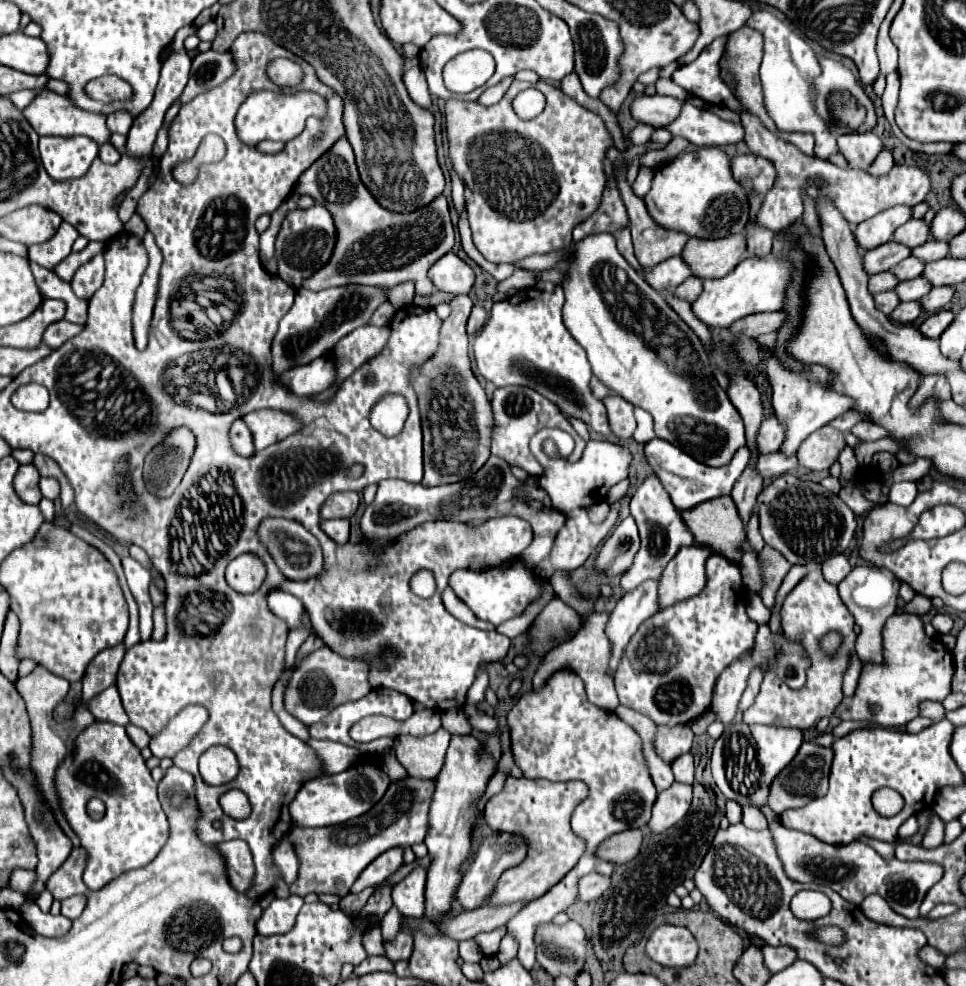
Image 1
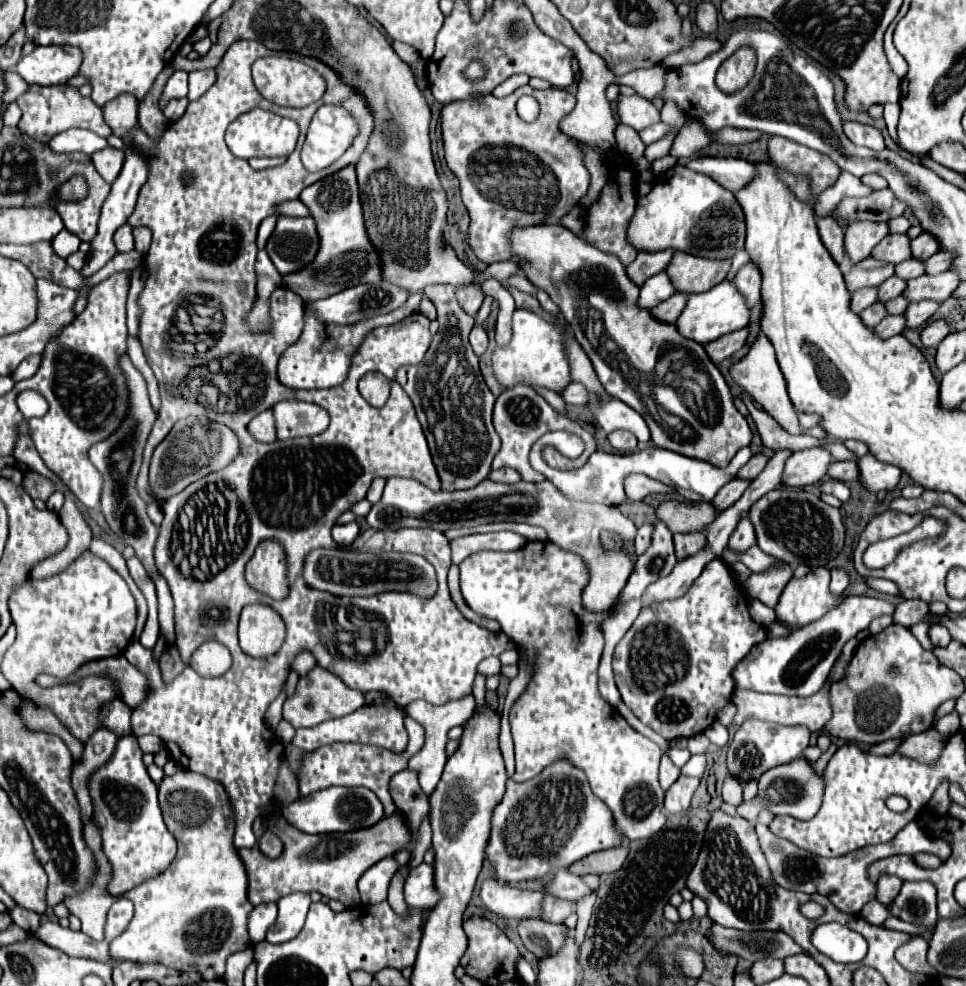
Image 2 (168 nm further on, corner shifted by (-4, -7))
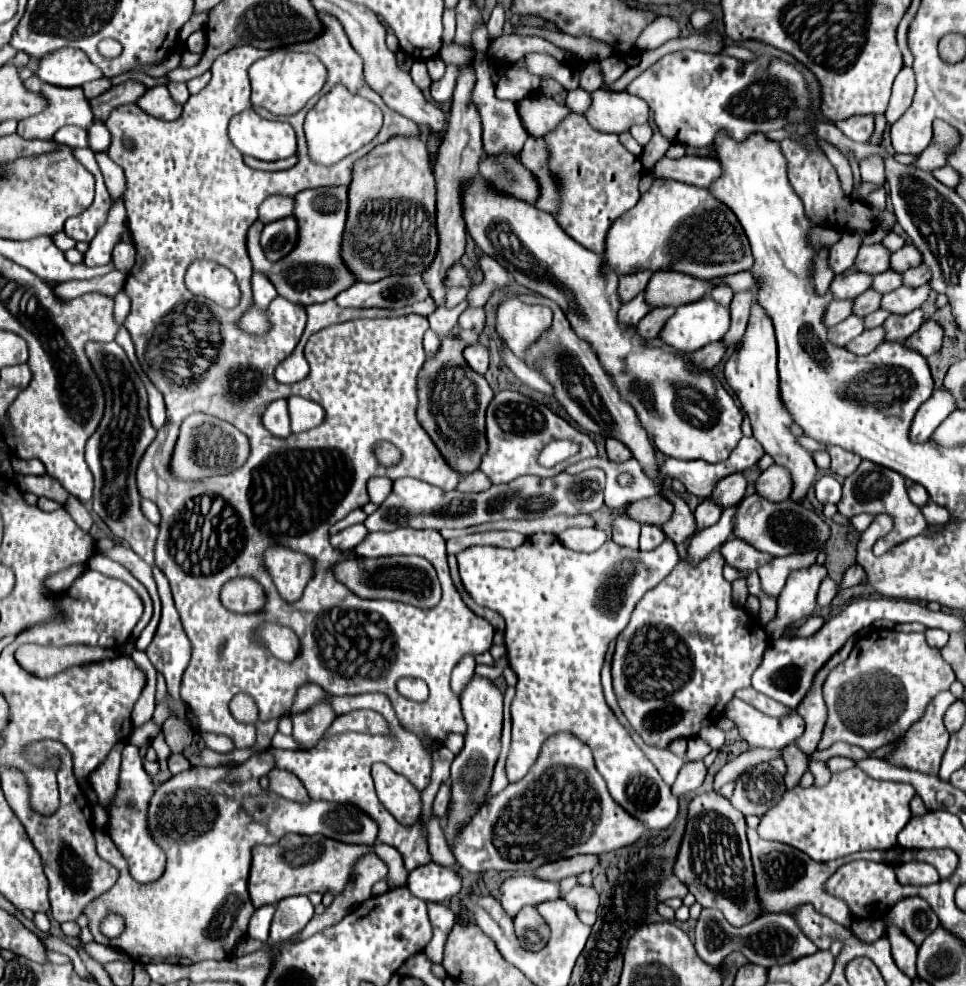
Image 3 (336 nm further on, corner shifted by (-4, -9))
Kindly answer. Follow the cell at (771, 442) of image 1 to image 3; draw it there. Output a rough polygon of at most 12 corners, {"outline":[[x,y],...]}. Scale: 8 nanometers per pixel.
{"outline":[[744,473],[718,481],[712,497],[722,507],[738,503],[746,493]]}

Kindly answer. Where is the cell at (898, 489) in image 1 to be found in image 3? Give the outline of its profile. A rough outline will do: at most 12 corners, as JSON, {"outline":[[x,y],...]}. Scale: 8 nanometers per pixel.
{"outline":[[920,485],[908,489],[912,503],[918,507],[930,499],[928,491]]}

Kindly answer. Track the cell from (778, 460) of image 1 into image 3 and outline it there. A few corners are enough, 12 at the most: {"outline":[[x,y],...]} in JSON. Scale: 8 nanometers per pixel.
{"outline":[[712,497],[696,507],[698,531],[718,523],[722,507]]}

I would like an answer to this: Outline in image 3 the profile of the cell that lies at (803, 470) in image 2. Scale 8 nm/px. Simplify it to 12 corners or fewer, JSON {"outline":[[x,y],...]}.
{"outline":[[770,465],[756,483],[760,495],[780,501],[794,489],[786,467]]}

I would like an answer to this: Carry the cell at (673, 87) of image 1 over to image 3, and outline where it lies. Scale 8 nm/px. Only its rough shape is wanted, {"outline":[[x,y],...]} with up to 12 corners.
{"outline":[[656,129],[640,161],[646,171],[666,155],[672,141]]}

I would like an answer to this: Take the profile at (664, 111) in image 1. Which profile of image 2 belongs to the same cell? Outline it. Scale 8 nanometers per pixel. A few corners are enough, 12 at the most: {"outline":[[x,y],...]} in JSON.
{"outline":[[620,95],[618,123],[636,131],[660,121],[660,111],[640,95]]}

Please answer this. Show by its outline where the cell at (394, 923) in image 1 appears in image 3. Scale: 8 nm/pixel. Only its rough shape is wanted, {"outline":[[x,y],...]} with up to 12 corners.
{"outline":[[384,763],[372,765],[380,803],[404,827],[422,817],[420,791]]}

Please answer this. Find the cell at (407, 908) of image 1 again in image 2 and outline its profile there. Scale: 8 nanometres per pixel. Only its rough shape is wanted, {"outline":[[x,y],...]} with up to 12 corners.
{"outline":[[420,863],[410,871],[404,897],[410,907],[432,909],[434,869]]}

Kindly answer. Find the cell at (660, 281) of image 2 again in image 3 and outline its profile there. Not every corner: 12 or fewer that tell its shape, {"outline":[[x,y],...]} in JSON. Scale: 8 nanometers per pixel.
{"outline":[[644,293],[620,307],[620,321],[636,325],[652,305]]}

